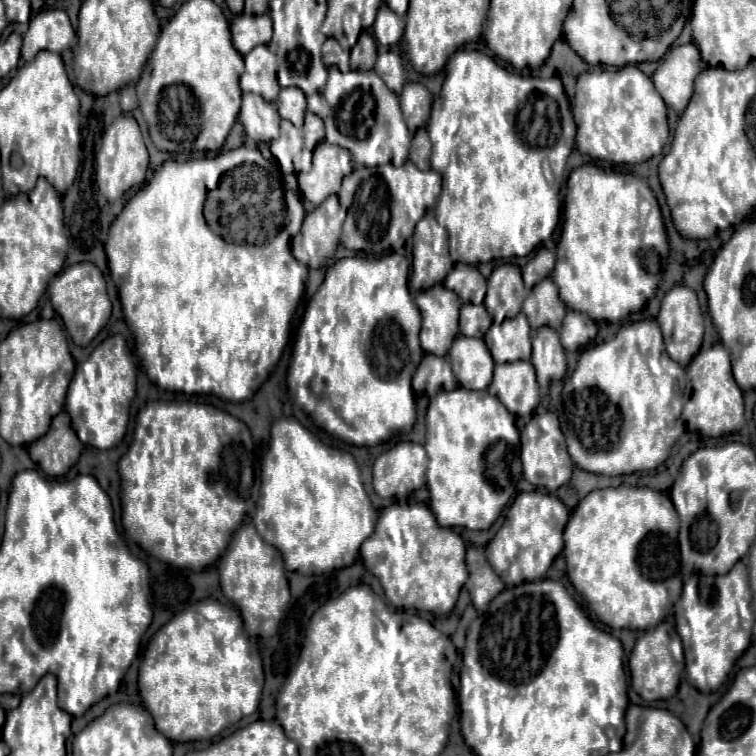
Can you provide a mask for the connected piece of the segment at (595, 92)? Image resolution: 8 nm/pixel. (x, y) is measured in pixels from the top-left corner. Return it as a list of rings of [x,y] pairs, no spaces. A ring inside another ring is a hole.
[[[626,65],[616,71],[582,73],[576,83],[572,113],[578,127],[578,151],[612,163],[642,163],[660,155],[670,133],[666,103],[654,89],[652,79],[636,65]]]

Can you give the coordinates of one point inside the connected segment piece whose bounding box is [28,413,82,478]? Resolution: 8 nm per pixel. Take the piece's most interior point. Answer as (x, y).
(55, 455)

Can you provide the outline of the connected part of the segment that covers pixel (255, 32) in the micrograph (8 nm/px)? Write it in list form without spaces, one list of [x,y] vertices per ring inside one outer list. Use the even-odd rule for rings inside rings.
[[[238,15],[232,21],[230,31],[232,31],[234,47],[242,55],[246,55],[254,47],[266,45],[272,39],[272,21],[270,21],[270,15],[262,15],[262,17]]]

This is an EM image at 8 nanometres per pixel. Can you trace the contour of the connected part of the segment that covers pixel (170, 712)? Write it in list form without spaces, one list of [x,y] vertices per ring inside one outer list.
[[[211,598],[205,599],[204,605],[196,603],[176,613],[172,621],[156,633],[138,673],[138,689],[144,707],[150,711],[156,729],[174,743],[211,740],[228,725],[254,713],[258,709],[263,684],[262,660],[246,637],[240,613]]]

